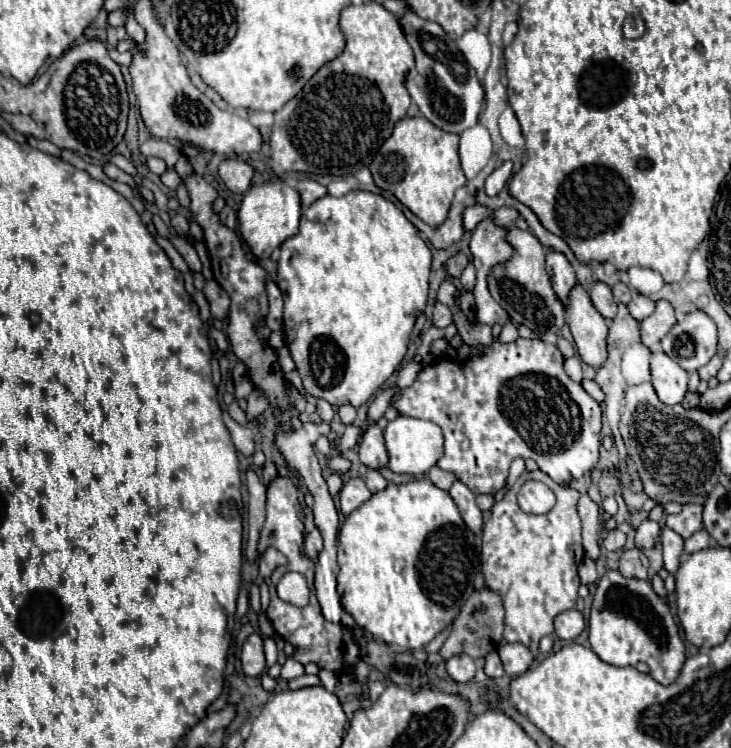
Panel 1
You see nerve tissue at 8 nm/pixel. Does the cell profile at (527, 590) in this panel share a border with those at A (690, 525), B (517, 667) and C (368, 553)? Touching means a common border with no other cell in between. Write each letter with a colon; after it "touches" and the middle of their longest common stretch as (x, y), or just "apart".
A: apart
B: touches (524, 645)
C: touches (480, 563)

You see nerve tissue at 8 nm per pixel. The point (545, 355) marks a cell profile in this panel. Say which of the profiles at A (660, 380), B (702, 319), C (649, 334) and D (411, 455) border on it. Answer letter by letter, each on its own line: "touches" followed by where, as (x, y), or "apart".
A: apart
B: apart
C: apart
D: touches (436, 425)

